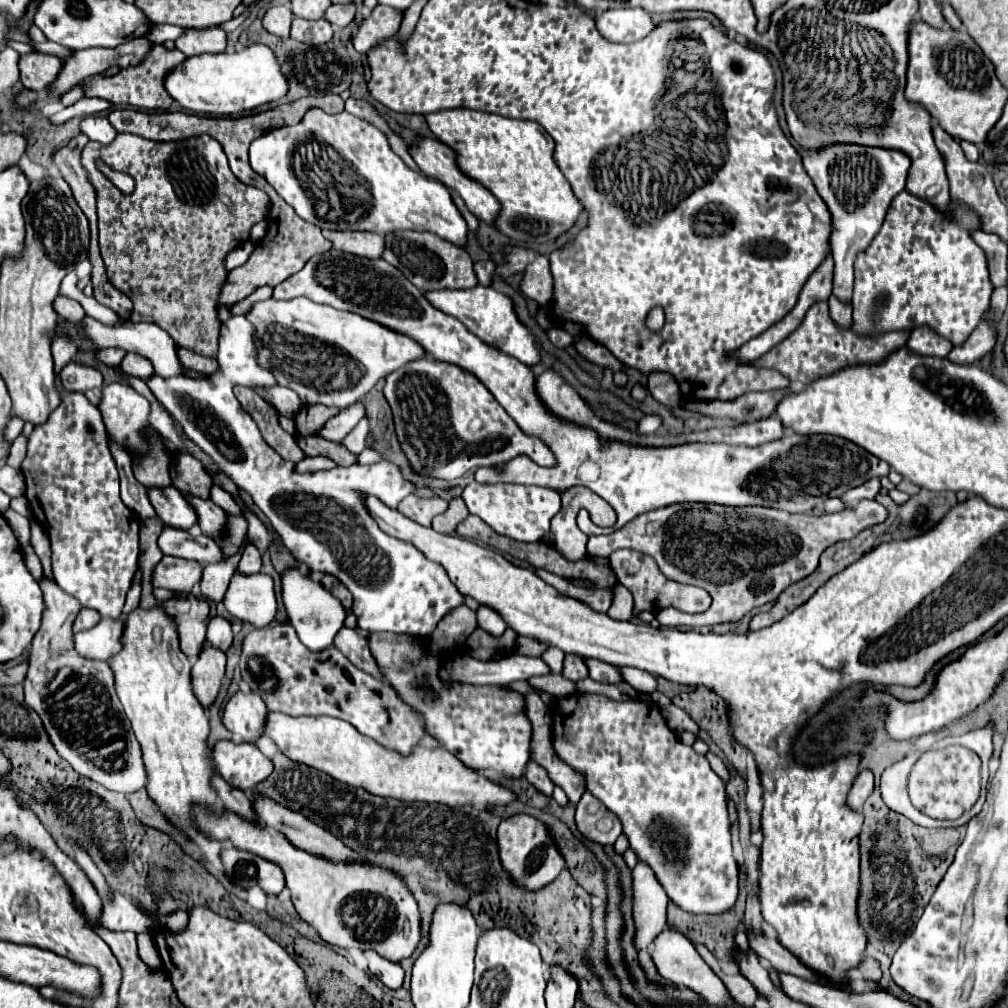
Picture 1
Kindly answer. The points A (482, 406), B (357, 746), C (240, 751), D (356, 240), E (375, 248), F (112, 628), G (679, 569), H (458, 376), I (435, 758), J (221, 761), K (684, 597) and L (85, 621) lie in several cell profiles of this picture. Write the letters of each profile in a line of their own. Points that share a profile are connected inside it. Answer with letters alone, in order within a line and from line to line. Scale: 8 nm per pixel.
A H
B I
C J
D E
F
G
K
L

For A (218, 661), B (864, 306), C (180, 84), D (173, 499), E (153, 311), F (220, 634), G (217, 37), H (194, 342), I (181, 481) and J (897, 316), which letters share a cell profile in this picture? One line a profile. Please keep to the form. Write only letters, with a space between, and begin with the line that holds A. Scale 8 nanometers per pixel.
A
B J
C
D
E H
F
G
I

